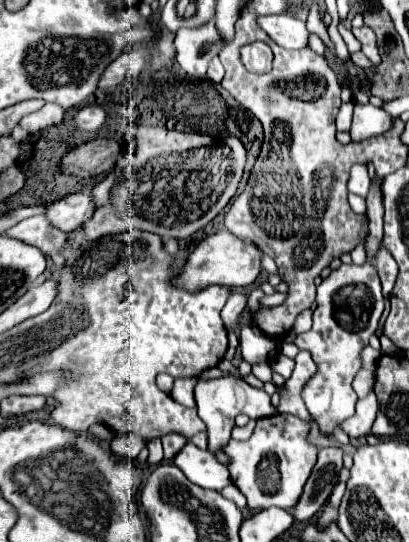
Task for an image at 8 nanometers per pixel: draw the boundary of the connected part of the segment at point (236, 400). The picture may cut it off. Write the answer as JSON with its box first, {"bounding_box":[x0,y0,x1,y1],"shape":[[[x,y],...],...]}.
{"bounding_box":[194,376,276,452],"shape":[[[222,376],[216,380],[200,380],[194,388],[196,394],[196,406],[198,406],[198,416],[206,422],[208,426],[208,450],[210,452],[218,452],[222,450],[228,440],[230,440],[230,432],[234,428],[234,418],[238,414],[246,414],[252,420],[260,418],[268,418],[272,414],[276,414],[276,408],[270,402],[270,394],[266,394],[260,388],[250,386],[248,382],[244,382],[242,378],[234,378],[234,376]]]}

